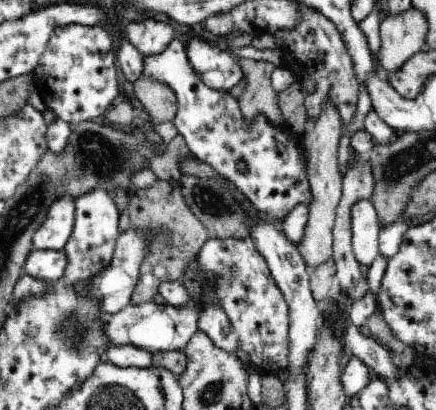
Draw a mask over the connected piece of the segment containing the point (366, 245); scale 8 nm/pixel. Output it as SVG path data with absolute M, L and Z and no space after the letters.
M371 201L351 204L352 248L359 265L371 267L379 253L380 221Z

